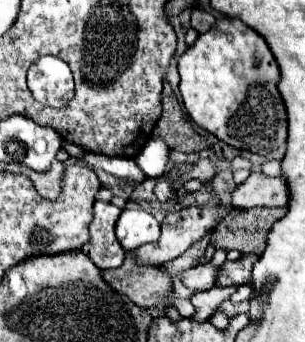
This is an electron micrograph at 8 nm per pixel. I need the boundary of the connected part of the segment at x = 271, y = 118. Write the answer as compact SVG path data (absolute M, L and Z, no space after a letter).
M218 18L216 26L180 56L180 94L190 118L218 140L256 154L270 154L286 142L286 108L276 88L278 64L260 34L238 18Z

